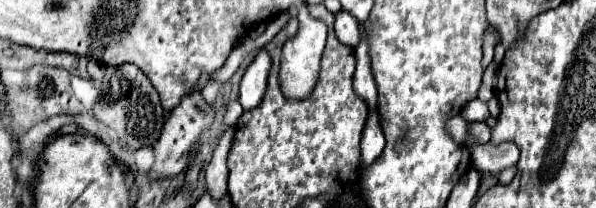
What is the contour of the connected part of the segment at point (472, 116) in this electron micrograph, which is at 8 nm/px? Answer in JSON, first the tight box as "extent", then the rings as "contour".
{"extent":[460,99,490,121],"contour":[[[480,99],[470,101],[470,103],[462,109],[460,115],[462,115],[464,119],[470,119],[470,121],[486,121],[486,119],[490,117],[488,105],[486,105],[484,101],[480,101]]]}

